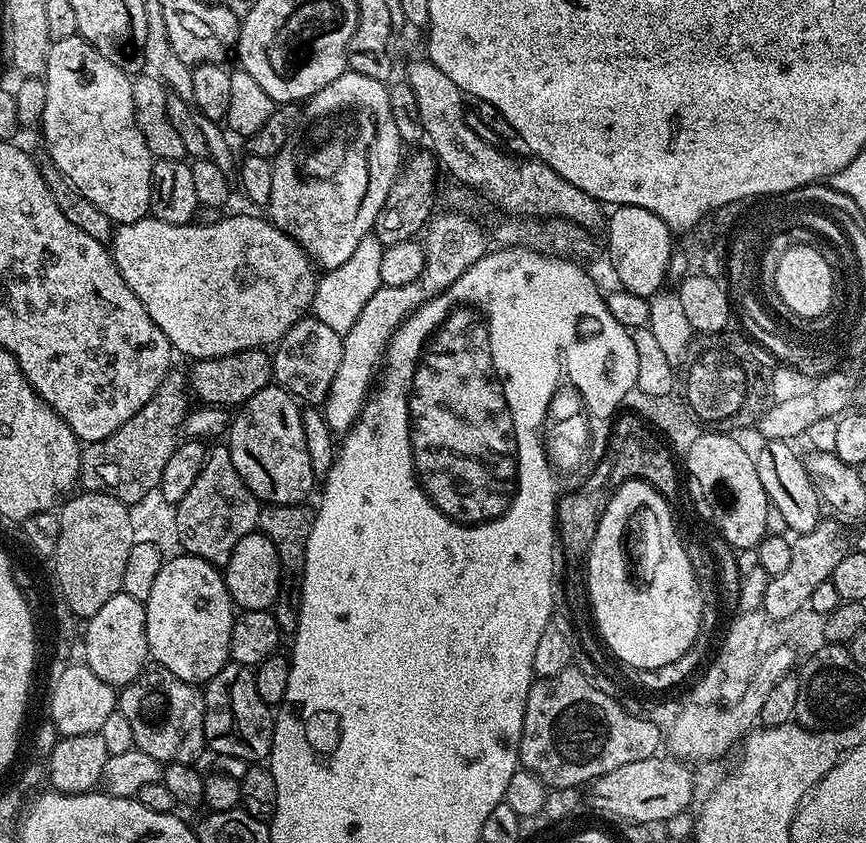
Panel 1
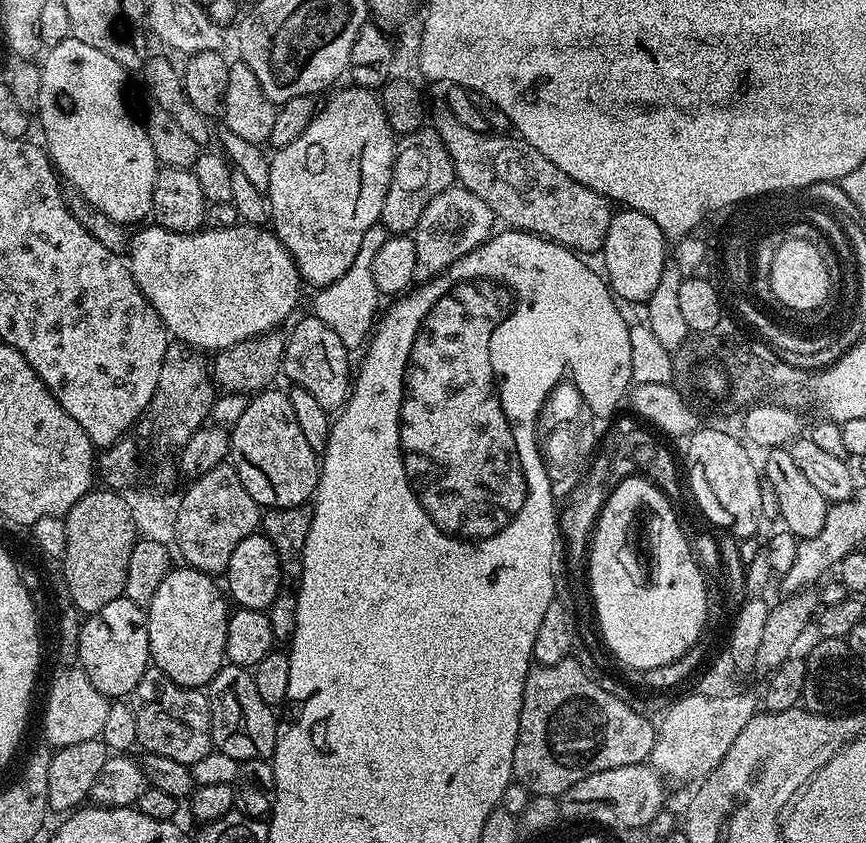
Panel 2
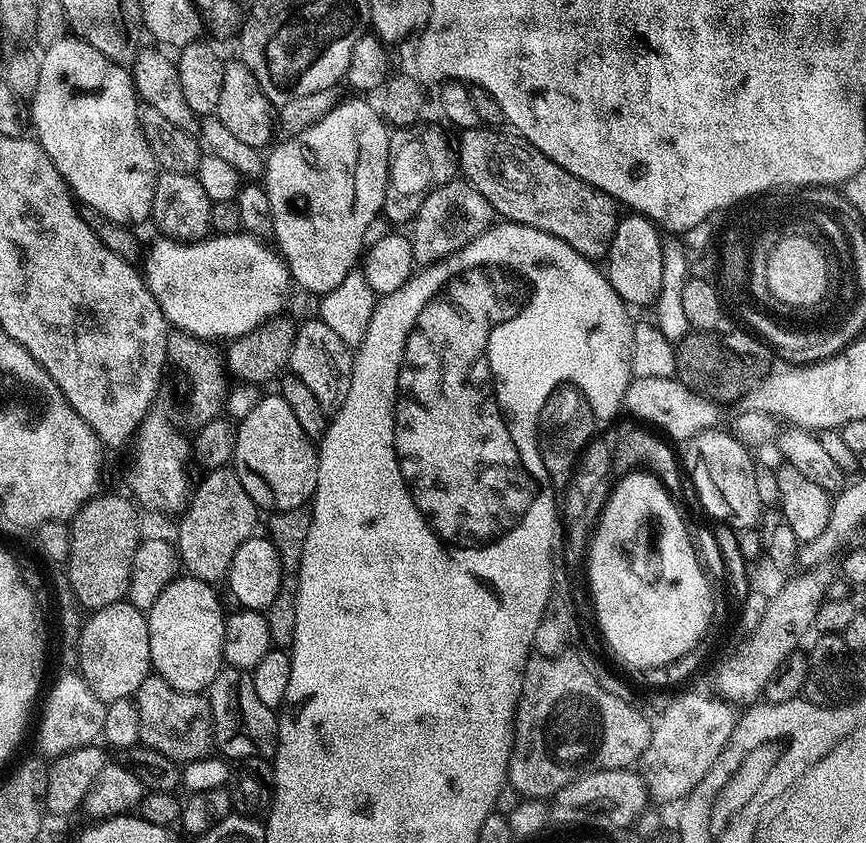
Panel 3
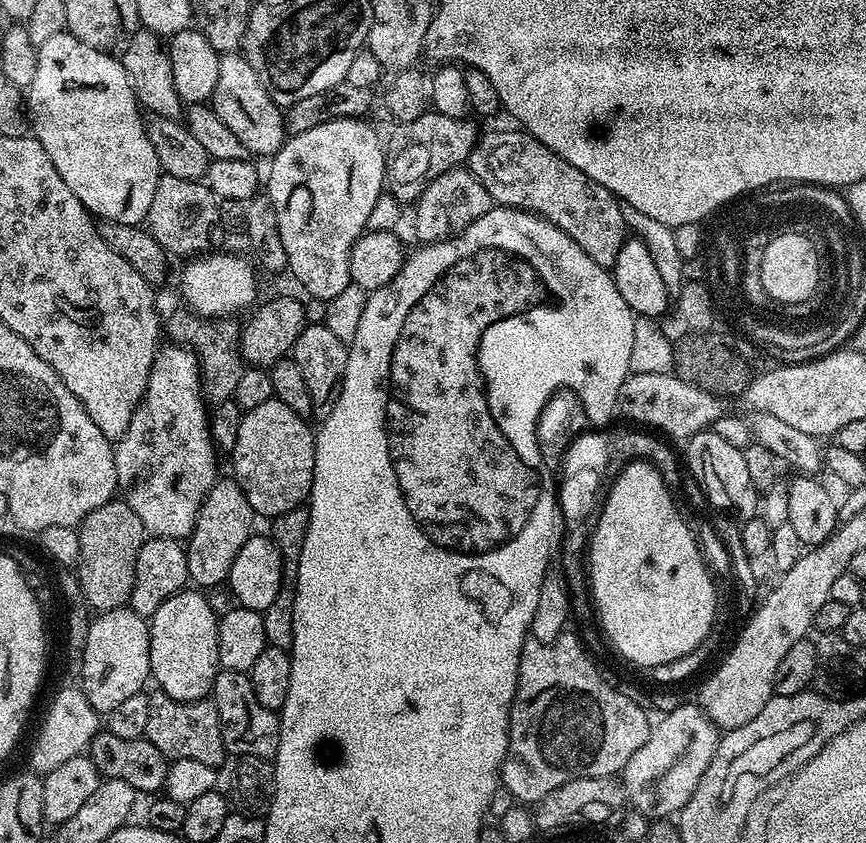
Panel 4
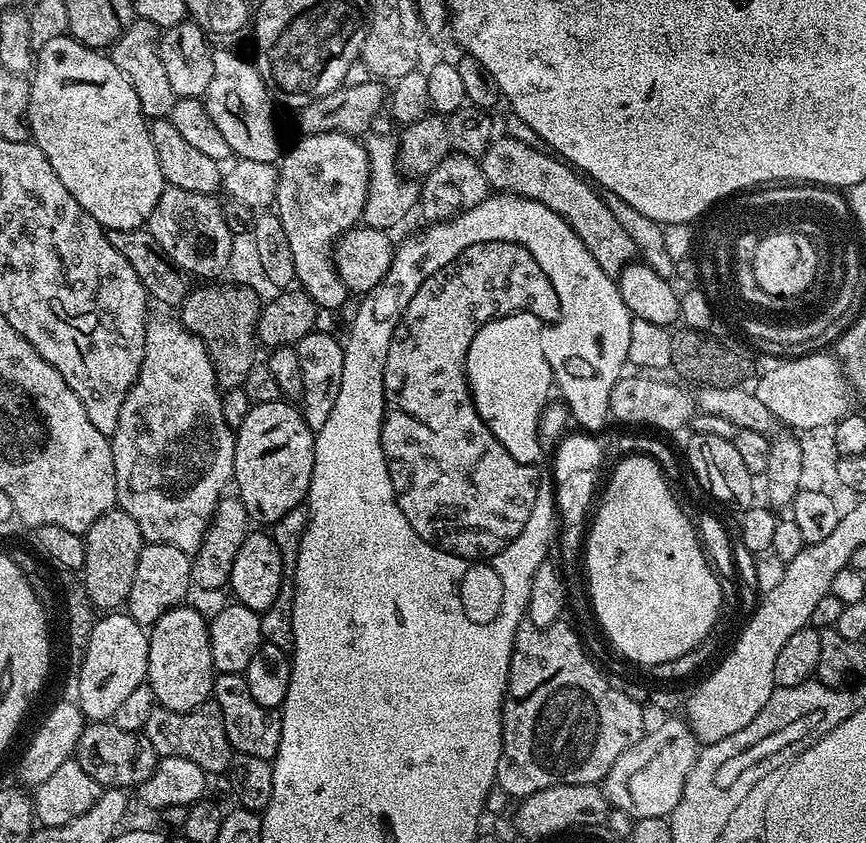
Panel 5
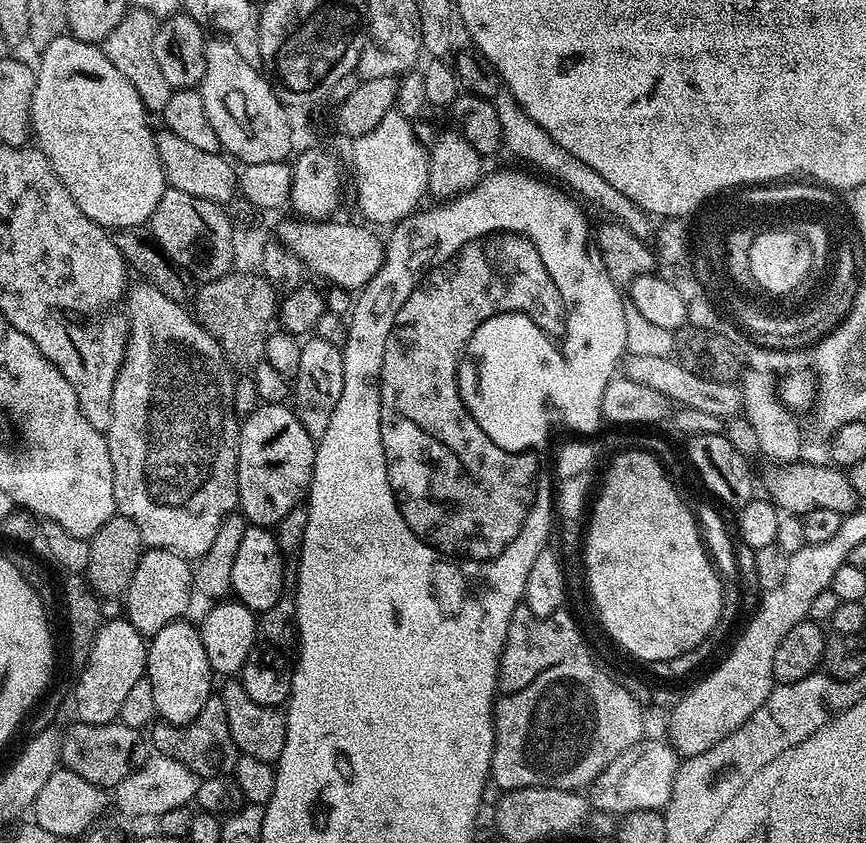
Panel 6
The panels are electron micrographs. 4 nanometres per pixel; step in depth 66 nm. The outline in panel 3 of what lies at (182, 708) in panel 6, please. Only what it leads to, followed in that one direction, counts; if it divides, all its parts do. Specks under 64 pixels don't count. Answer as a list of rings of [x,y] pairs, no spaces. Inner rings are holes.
[[[184,574],[172,580],[170,586],[158,594],[158,602],[147,609],[152,668],[155,675],[179,692],[203,693],[224,664],[222,642],[226,608],[220,605],[216,590],[206,581]]]

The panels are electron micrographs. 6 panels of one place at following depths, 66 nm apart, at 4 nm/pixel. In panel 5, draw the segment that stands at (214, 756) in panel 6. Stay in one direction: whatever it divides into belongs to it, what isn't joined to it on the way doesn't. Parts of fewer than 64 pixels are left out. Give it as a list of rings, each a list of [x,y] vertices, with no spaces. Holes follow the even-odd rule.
[[[205,702],[193,712],[175,712],[169,708],[150,710],[150,719],[144,727],[143,736],[154,746],[157,757],[173,756],[188,758],[207,774],[227,773],[234,755],[230,738],[226,738],[226,722],[222,722],[222,710],[215,702]]]

